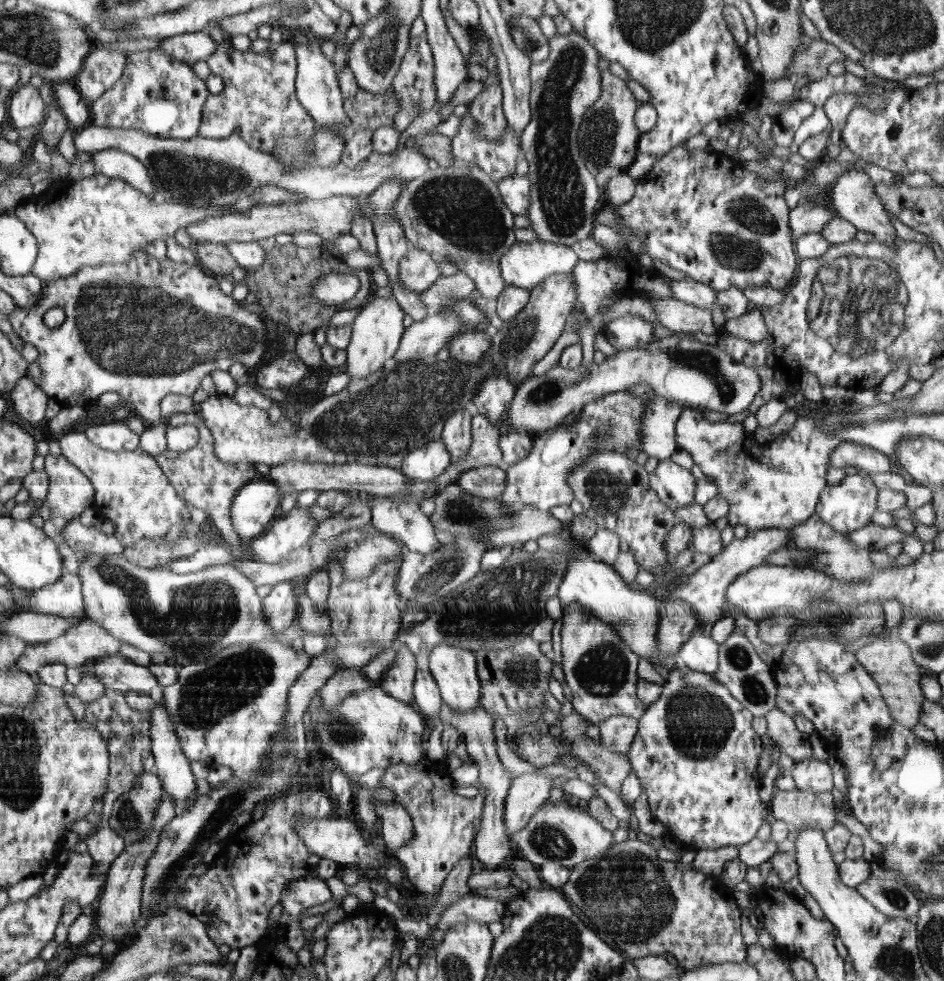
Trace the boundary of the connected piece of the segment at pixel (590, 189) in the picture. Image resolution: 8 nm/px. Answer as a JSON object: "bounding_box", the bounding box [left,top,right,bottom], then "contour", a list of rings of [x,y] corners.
{"bounding_box":[522,31,602,246],"contour":[[[572,31],[561,35],[556,33],[549,41],[552,54],[543,63],[531,65],[530,122],[522,131],[522,150],[529,164],[527,176],[532,181],[531,207],[528,217],[532,221],[531,229],[537,232],[540,241],[572,246],[578,240],[588,239],[592,234],[592,218],[598,204],[598,186],[596,177],[589,171],[582,158],[578,133],[581,130],[582,117],[602,96],[601,71],[598,67],[600,52],[590,44],[582,34]]]}

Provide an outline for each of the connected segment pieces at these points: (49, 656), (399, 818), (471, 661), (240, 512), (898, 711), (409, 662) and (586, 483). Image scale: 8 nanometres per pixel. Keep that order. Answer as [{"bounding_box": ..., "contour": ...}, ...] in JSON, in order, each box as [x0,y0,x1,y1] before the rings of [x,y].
[{"bounding_box":[12,619,151,677],"contour":[[[85,619],[81,623],[70,627],[62,636],[42,643],[28,644],[21,654],[21,658],[12,667],[35,677],[37,670],[47,664],[78,667],[84,663],[95,661],[98,656],[122,656],[139,665],[148,666],[151,663],[150,655],[147,652],[112,636],[101,624]]]},{"bounding_box":[371,794,413,854],"contour":[[[374,794],[371,798],[380,825],[380,834],[386,840],[389,852],[395,854],[402,845],[412,841],[413,820],[399,804],[380,803],[376,801]]]},{"bounding_box":[429,644,480,712],"contour":[[[438,644],[429,656],[429,668],[434,680],[440,686],[442,700],[455,712],[472,712],[480,706],[480,679],[474,650],[463,646]]]},{"bounding_box":[229,474,283,541],"contour":[[[260,474],[241,486],[236,494],[229,517],[236,534],[249,541],[263,532],[274,518],[283,495],[277,485]]]},{"bounding_box":[855,639,923,729],"contour":[[[876,639],[855,652],[858,662],[872,675],[877,682],[882,696],[891,710],[891,715],[898,723],[912,729],[920,720],[923,711],[921,678],[922,668],[916,664],[911,648],[903,640]]]},{"bounding_box":[376,647,417,709],"contour":[[[400,647],[392,664],[376,685],[382,687],[390,696],[417,709],[413,695],[413,682],[417,669],[415,654],[406,647]]]},{"bounding_box":[569,452,679,571],"contour":[[[597,452],[589,456],[585,462],[579,464],[569,478],[569,484],[573,488],[575,498],[582,504],[583,513],[590,517],[598,528],[609,528],[615,532],[619,538],[624,538],[628,542],[629,551],[634,555],[639,569],[654,571],[668,566],[672,560],[669,559],[665,549],[666,535],[672,527],[679,521],[674,515],[674,511],[664,504],[657,492],[650,486],[650,477],[641,462],[636,463],[619,452]]]}]

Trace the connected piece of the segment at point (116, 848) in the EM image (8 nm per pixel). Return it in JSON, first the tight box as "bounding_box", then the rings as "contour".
{"bounding_box":[84,823,125,872],"contour":[[[107,823],[84,841],[88,844],[88,854],[93,858],[91,872],[107,872],[112,861],[125,850],[124,838],[110,829]]]}

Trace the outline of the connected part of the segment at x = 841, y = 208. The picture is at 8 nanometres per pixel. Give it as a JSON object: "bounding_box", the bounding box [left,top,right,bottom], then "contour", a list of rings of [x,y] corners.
{"bounding_box":[830,168,897,245],"contour":[[[862,168],[844,171],[830,191],[832,191],[831,196],[836,214],[851,222],[858,231],[862,230],[874,234],[875,240],[889,245],[895,243],[897,235],[890,219],[888,219],[888,213],[876,194],[874,182],[870,181],[870,177],[864,173]]]}

